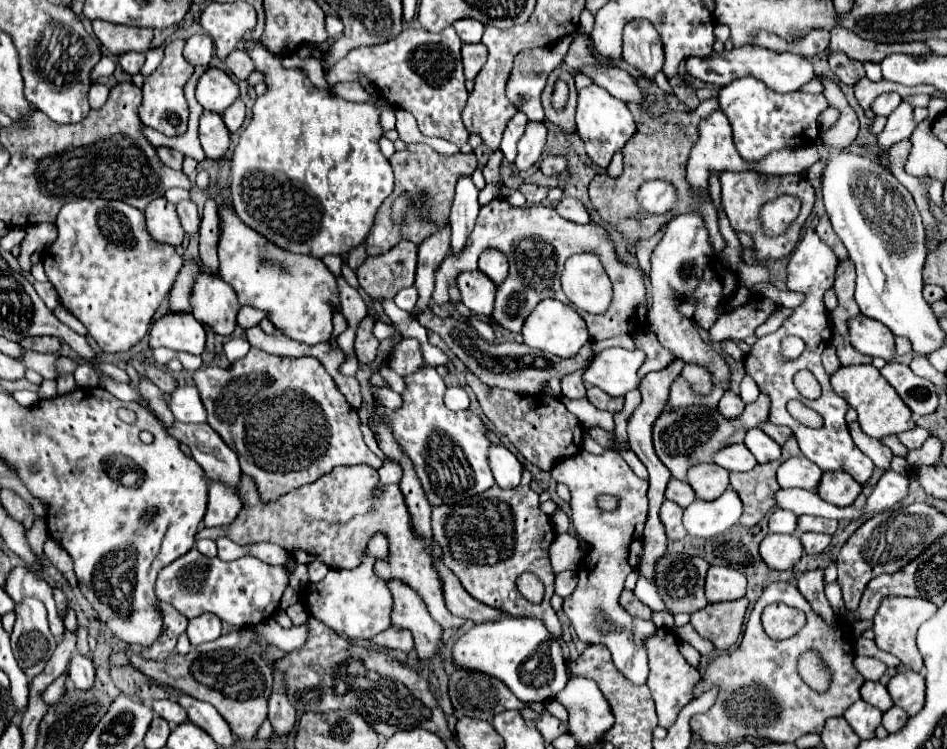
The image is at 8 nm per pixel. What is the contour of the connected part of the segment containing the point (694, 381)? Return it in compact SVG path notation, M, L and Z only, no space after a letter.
M685 364L683 372L681 372L683 378L687 378L693 386L695 392L699 394L707 394L713 386L713 380L711 380L711 374L705 366L695 366L695 364Z

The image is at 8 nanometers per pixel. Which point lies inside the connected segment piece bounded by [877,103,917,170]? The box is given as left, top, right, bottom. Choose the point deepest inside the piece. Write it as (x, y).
(900, 124)

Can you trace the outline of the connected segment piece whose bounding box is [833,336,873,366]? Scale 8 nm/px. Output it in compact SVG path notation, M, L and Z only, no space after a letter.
M833 336L833 346L837 348L837 356L839 356L843 366L849 366L849 364L871 364L871 360L873 360L871 356L859 354L845 336Z

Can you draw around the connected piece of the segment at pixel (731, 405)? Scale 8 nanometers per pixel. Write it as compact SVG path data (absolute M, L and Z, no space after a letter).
M727 390L727 392L723 394L721 402L719 402L719 410L721 410L721 414L725 414L729 420L741 416L743 408L745 408L745 404L743 404L741 396L735 394L735 392L731 392L731 390Z

